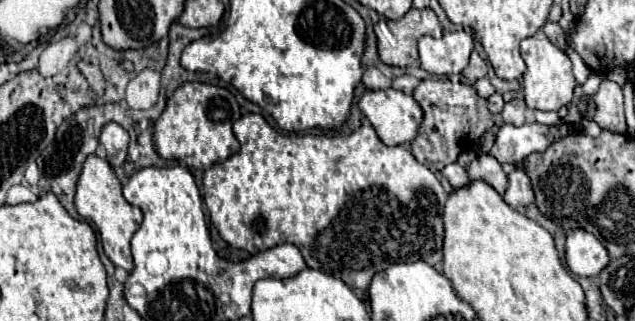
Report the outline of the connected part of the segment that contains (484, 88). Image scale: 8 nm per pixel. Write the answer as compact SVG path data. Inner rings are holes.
M481 77L481 79L477 79L475 83L473 83L473 87L475 87L475 91L481 95L481 97L489 97L489 95L493 95L495 93L495 89L493 89L493 85L489 83L489 79L487 77Z

